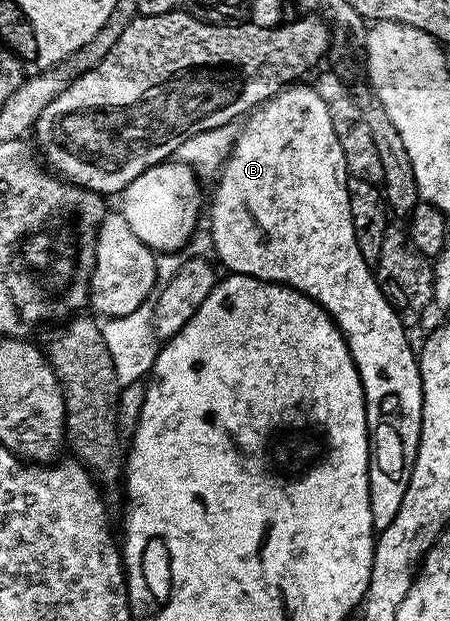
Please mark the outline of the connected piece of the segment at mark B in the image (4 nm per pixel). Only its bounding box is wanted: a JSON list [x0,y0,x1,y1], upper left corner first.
[207,85,423,532]

